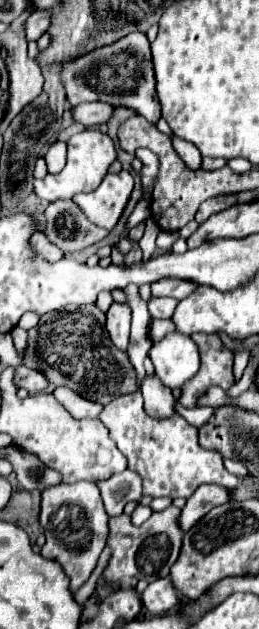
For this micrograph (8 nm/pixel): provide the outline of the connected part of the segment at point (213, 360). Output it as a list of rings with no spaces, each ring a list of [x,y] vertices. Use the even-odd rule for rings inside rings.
[[[194,334],[192,340],[198,344],[202,356],[202,368],[186,386],[182,386],[180,404],[186,408],[194,408],[198,404],[198,396],[206,392],[206,388],[220,386],[230,390],[234,386],[234,372],[232,350],[224,348],[218,334]]]

